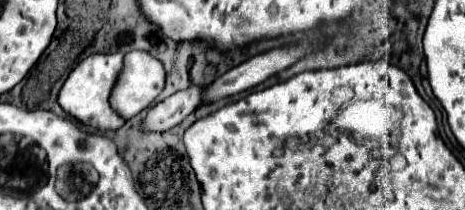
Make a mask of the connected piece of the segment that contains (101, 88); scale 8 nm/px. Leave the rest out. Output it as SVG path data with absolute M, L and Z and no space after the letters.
M110 52L110 54L92 54L78 62L78 66L68 74L58 102L64 108L66 114L78 118L84 124L90 124L98 130L118 130L124 126L124 118L118 116L116 110L110 106L110 94L114 90L114 84L118 80L118 74L122 72L124 66L124 54L122 52Z

